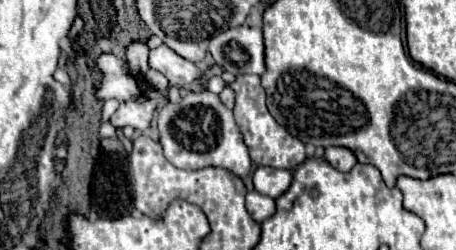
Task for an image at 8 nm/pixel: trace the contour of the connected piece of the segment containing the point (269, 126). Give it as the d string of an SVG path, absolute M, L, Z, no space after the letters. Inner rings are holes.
M238 75L230 87L236 93L236 105L234 105L234 117L238 127L244 133L244 141L250 149L250 157L254 165L268 165L276 169L292 169L294 165L302 163L306 159L304 155L304 143L292 137L282 125L276 123L276 119L266 109L266 93L260 85L258 75Z

